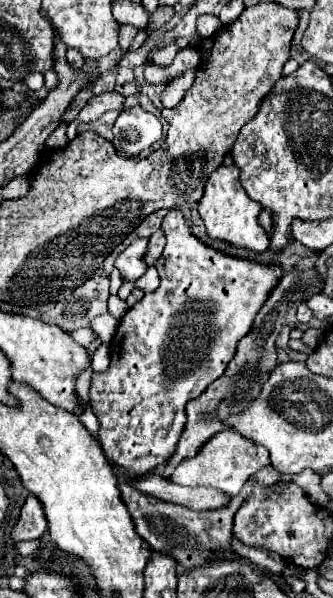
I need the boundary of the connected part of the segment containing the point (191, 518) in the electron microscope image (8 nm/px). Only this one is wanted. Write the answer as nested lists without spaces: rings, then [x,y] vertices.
[[[267,465],[255,473],[243,486],[240,494],[232,498],[232,505],[228,509],[216,509],[216,511],[192,511],[182,505],[164,503],[148,493],[140,493],[130,483],[120,481],[120,497],[124,505],[128,507],[128,513],[134,521],[136,533],[154,549],[162,553],[172,553],[172,557],[184,567],[200,567],[214,559],[218,559],[222,553],[230,553],[230,541],[232,541],[232,525],[234,525],[234,513],[244,503],[244,500],[251,494],[254,484],[270,486],[278,481],[291,481],[292,476],[282,474],[272,465]]]

